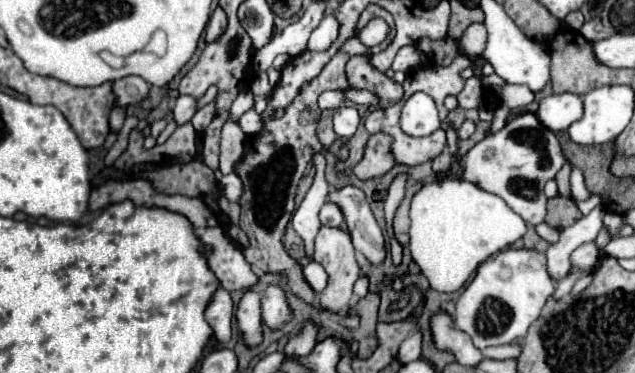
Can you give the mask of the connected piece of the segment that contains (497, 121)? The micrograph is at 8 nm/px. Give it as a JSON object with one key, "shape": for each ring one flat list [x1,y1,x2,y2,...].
{"shape":[[501,105,501,107,497,107,497,109,495,109,495,117,493,117,493,127,491,127,491,131,493,131,493,133,505,127,505,121,507,121,507,113,509,113,509,109,507,109,505,105]]}

